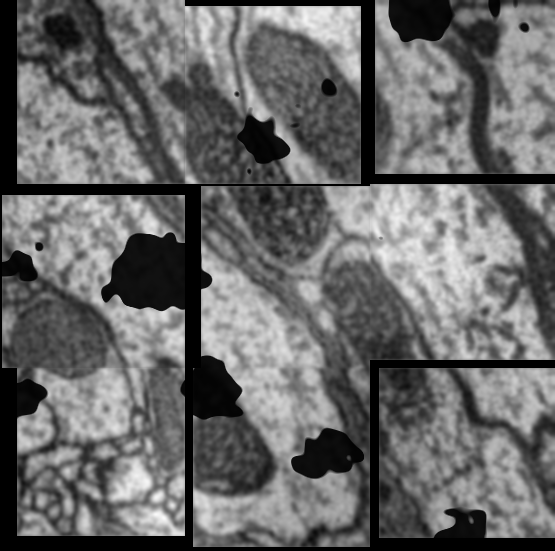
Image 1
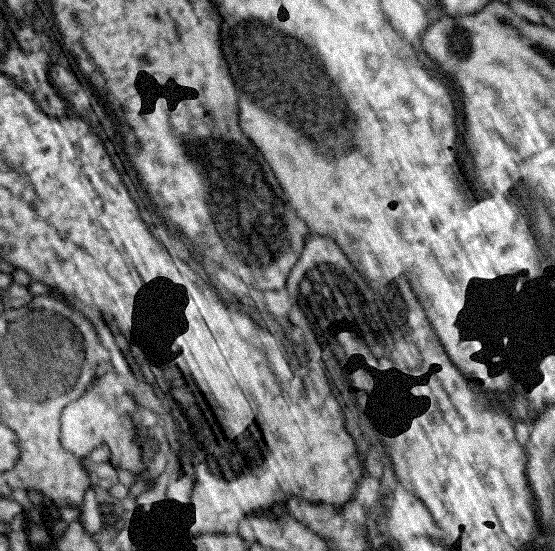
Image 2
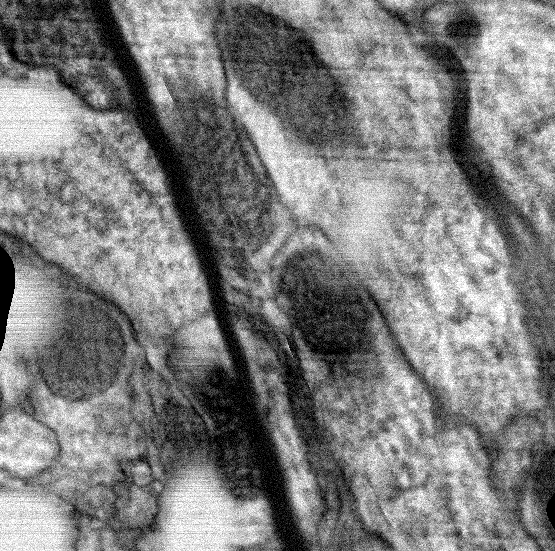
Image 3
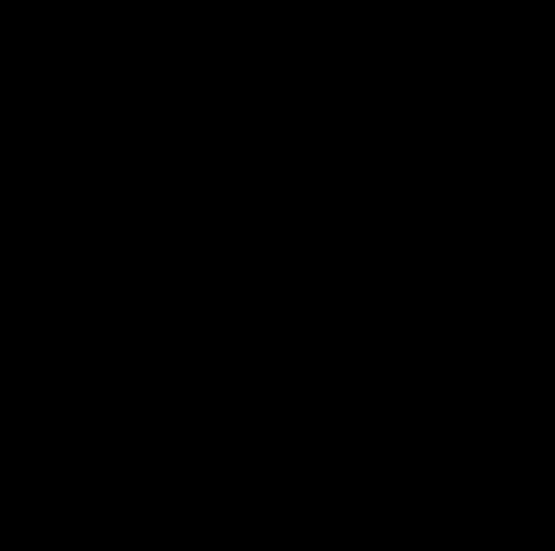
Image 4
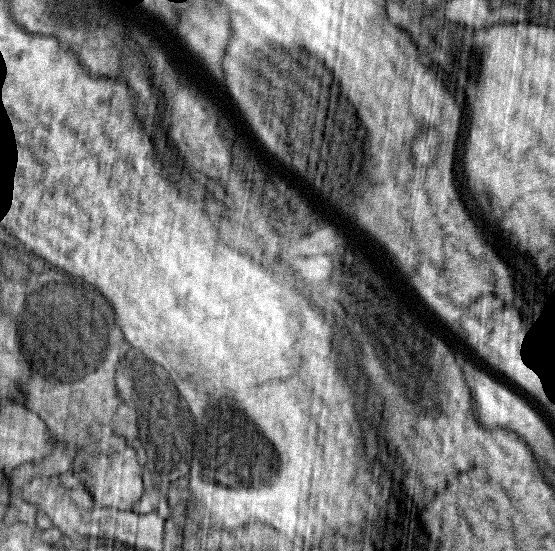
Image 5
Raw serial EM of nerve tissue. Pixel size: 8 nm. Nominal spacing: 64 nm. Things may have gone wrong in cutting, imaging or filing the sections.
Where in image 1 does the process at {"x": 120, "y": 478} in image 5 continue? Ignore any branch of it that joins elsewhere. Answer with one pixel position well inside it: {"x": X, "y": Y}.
{"x": 127, "y": 481}

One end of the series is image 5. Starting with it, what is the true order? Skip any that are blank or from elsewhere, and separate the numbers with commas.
5, 1, 3, 2

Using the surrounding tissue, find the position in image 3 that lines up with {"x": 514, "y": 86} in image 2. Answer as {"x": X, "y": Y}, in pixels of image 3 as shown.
{"x": 516, "y": 63}

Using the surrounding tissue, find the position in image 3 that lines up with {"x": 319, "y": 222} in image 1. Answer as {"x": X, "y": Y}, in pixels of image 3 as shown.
{"x": 273, "y": 215}

